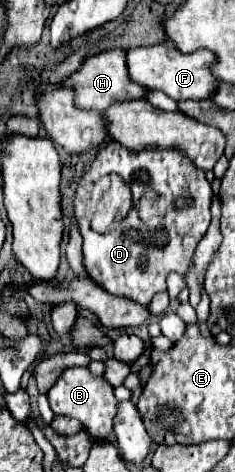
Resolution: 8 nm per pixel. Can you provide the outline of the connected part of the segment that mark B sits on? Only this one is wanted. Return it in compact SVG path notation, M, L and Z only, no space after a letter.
M66 368L48 390L48 402L56 416L78 420L94 442L108 442L112 434L112 420L118 414L118 400L114 396L114 388L104 378L94 378L88 368Z

